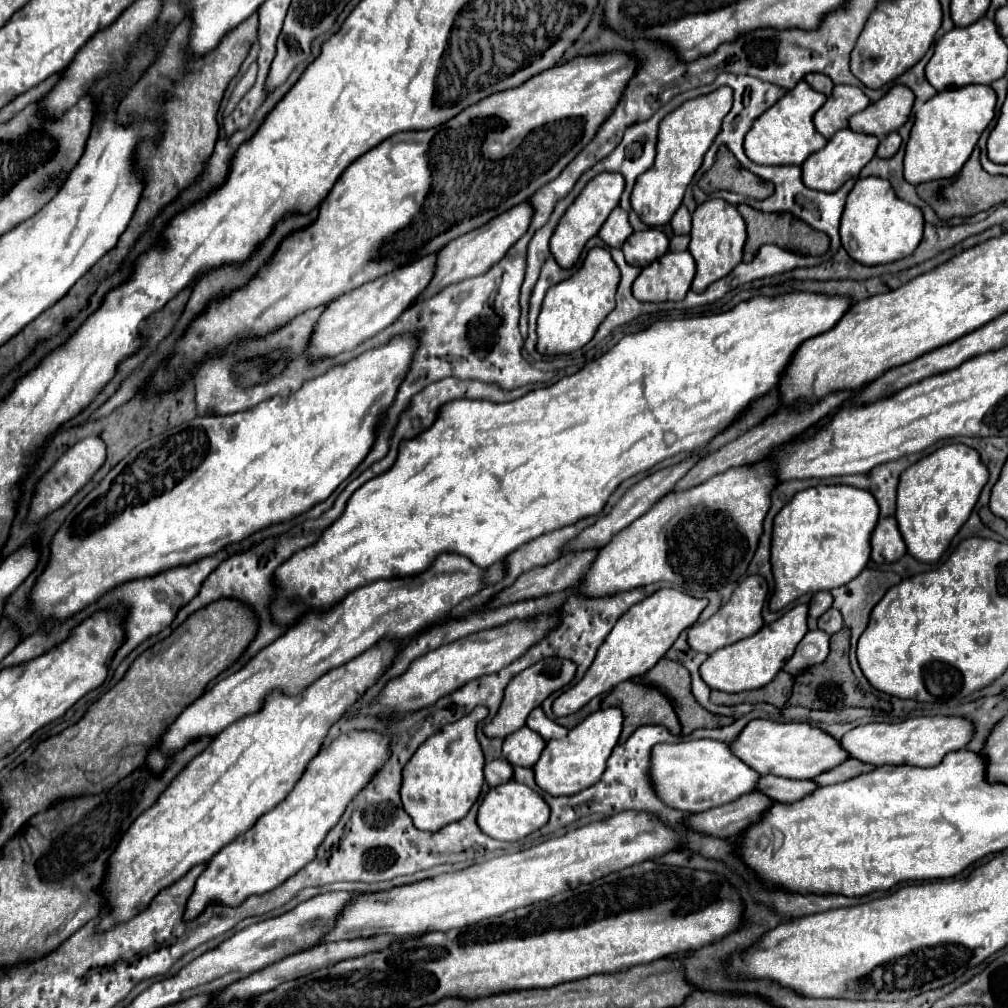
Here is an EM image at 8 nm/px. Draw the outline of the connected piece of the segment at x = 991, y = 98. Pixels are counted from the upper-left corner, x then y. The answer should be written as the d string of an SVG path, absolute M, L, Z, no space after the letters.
M967 85L959 89L945 89L931 97L915 113L915 125L905 151L905 179L913 185L947 179L961 171L977 145L983 129L995 115L997 95L989 85Z

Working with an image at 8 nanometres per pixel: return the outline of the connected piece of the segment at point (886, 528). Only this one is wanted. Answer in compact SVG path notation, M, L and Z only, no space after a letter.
M880 517L871 535L871 559L875 563L895 563L907 553L895 517Z

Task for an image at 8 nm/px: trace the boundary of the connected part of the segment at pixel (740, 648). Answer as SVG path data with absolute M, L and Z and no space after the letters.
M795 605L781 619L777 619L771 625L765 625L759 633L711 653L707 661L701 665L703 681L711 689L719 689L725 693L749 691L745 687L759 687L759 689L765 687L769 681L773 681L773 677L781 671L781 667L791 659L799 641L807 633L807 611L809 611L807 605Z

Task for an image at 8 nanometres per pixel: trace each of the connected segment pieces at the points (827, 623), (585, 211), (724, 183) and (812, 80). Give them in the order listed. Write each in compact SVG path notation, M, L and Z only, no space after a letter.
M831 609L819 617L819 629L825 631L827 635L837 633L841 627L843 627L843 617L837 609Z
M599 173L595 179L591 179L587 183L587 187L583 189L583 193L575 199L575 203L565 211L565 215L561 217L553 237L551 237L551 253L555 257L555 261L561 267L573 267L575 261L579 259L585 243L597 235L597 231L601 229L601 225L605 223L605 219L609 217L609 213L619 205L619 197L625 189L625 179L619 173Z
M723 145L719 149L719 157L715 159L715 165L699 179L697 185L705 193L727 189L751 199L767 199L769 195L773 195L773 183L763 181L751 171L739 167L735 157Z
M809 73L809 75L805 75L805 81L815 89L815 91L819 91L819 93L823 93L823 95L831 95L831 89L833 89L833 81L827 77L827 75L823 75L823 73Z

